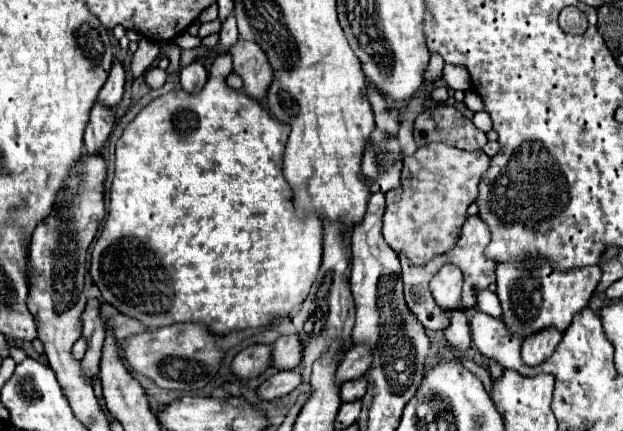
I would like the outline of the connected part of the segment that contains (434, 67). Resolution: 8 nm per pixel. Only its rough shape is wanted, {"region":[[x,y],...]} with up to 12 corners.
{"region":[[431,54],[423,72],[425,82],[441,80],[443,58]]}

